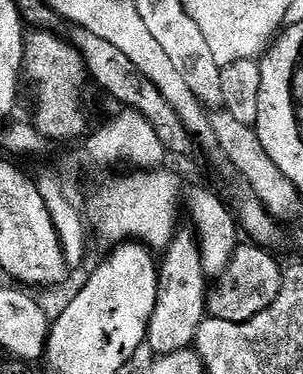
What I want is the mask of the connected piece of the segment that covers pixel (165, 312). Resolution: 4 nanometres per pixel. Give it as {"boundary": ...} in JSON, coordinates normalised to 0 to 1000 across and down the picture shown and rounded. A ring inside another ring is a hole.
{"boundary":[[[591,607],[545,666],[545,690],[525,709],[521,797],[512,799],[508,840],[488,864],[485,920],[512,949],[554,952],[644,917],[650,882],[680,850],[686,735],[663,695],[657,639],[637,607]]]}

